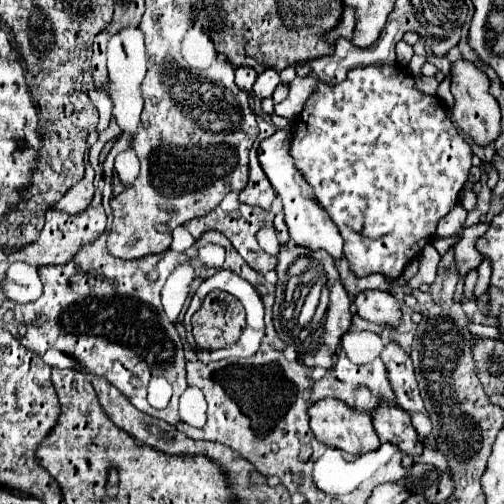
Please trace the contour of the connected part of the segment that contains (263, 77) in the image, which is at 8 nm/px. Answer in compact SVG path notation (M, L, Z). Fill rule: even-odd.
M265 69L261 75L257 75L257 81L253 85L253 93L259 97L259 99L265 99L265 97L271 97L275 87L281 83L279 79L279 73L275 69Z

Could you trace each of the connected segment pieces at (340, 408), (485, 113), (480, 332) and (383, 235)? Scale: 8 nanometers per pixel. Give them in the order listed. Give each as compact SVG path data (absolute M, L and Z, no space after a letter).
M327 397L327 399L315 401L307 409L307 415L311 419L311 431L315 433L317 441L321 441L329 447L335 447L335 449L341 449L347 453L355 453L355 455L363 455L363 453L373 451L381 445L381 441L379 441L379 437L371 425L371 417L359 409L349 407L341 399Z
M467 59L455 61L451 65L449 77L451 77L451 93L455 97L453 119L459 125L459 129L469 133L475 139L475 143L479 143L479 145L487 145L487 143L495 141L499 135L501 113L499 113L497 99L489 93L489 77Z
M470 323L469 331L471 331L473 335L480 337L489 337L495 340L499 340L501 337L496 326L486 326L481 324Z
M359 67L359 69L351 69L347 79L339 85L327 85L327 83L319 83L317 89L313 91L313 95L307 99L305 109L301 111L299 119L295 121L293 129L291 129L291 155L295 159L297 169L305 175L307 183L315 189L315 197L319 201L319 205L329 213L329 217L337 223L341 237L345 239L345 247L343 247L343 255L345 259L351 263L351 269L355 271L357 277L367 277L371 273L381 273L389 279L397 279L401 277L405 265L409 261L413 261L421 249L433 241L435 231L437 231L437 223L439 219L443 219L457 203L459 203L459 193L469 177L469 169L471 169L471 147L465 143L463 135L459 133L459 129L453 125L453 121L447 117L445 107L441 105L441 101L437 97L425 95L419 89L415 89L413 83L413 75L409 73L407 67Z

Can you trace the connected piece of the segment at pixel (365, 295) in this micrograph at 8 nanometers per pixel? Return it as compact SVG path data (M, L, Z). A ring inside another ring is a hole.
M361 291L355 297L357 313L371 323L379 325L397 325L401 319L399 301L389 291Z

